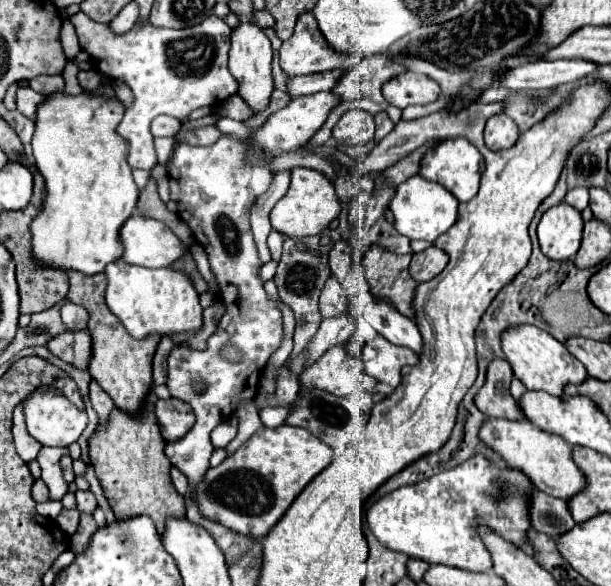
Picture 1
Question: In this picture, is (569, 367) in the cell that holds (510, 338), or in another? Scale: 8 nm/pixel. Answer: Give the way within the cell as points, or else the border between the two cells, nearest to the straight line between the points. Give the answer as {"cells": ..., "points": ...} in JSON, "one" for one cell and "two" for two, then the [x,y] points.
{"cells":"one","points":[[537,359],[559,363],[565,374]]}

